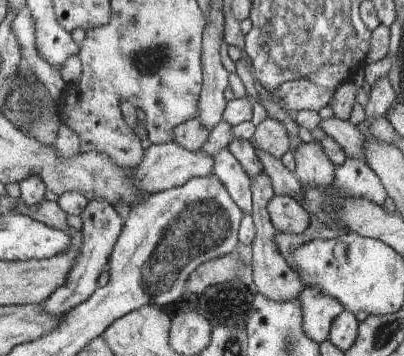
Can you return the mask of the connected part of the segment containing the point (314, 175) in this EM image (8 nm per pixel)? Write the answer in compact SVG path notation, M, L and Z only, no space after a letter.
M318 141L302 143L294 152L295 175L304 187L326 189L332 186L335 176L335 165L326 156Z

